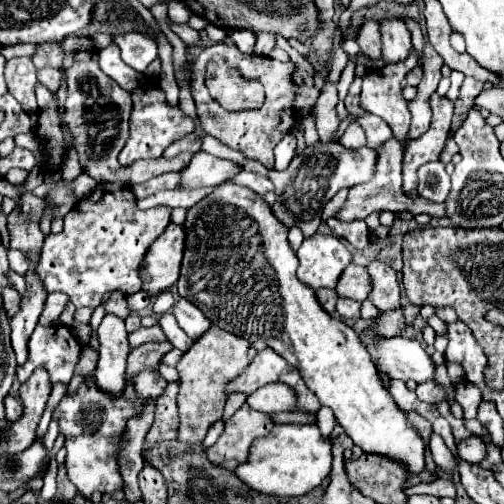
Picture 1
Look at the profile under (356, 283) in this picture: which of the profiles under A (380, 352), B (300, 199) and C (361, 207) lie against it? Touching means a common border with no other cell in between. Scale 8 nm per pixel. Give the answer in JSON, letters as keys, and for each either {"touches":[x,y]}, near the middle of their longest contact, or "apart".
{"A":"apart","B":"apart","C":"apart"}

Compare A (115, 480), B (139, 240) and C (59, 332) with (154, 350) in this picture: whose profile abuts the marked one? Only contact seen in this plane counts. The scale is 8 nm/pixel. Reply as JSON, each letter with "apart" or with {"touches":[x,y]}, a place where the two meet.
{"A":{"touches":[143,368]},"B":"apart","C":"apart"}

